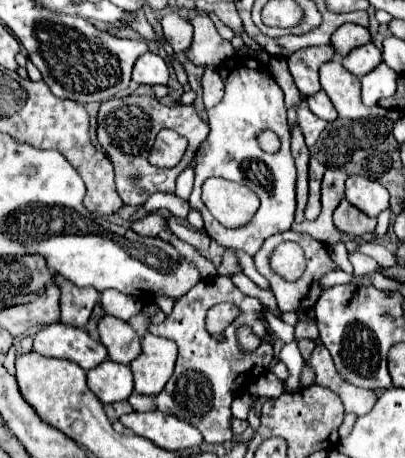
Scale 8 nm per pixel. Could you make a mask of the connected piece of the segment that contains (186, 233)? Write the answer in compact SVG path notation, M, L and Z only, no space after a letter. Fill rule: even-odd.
M174 216L167 219L167 224L169 228L173 230L173 234L177 234L181 240L185 240L185 242L193 244L193 246L197 248L197 251L204 252L209 249L212 239L209 238L204 231L187 228L187 226L179 224L178 219L176 219ZM199 242L201 242L201 248L199 248Z

